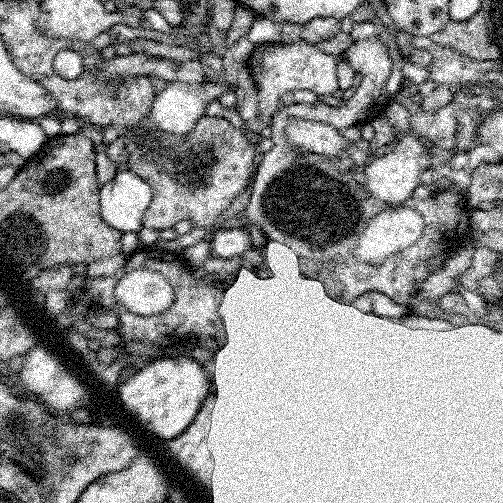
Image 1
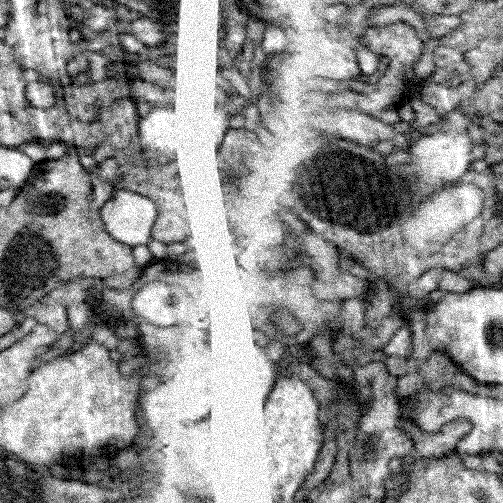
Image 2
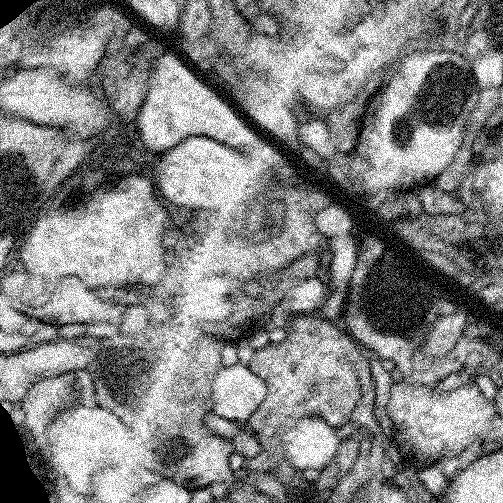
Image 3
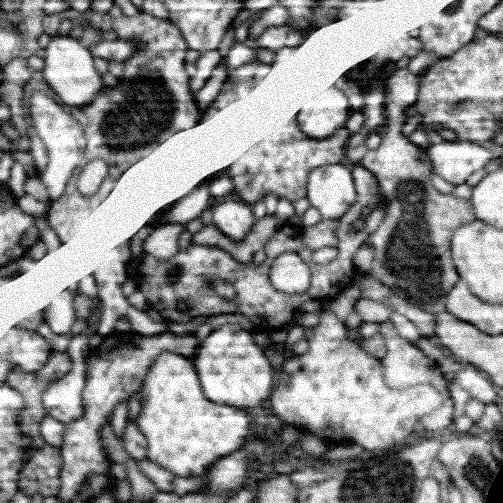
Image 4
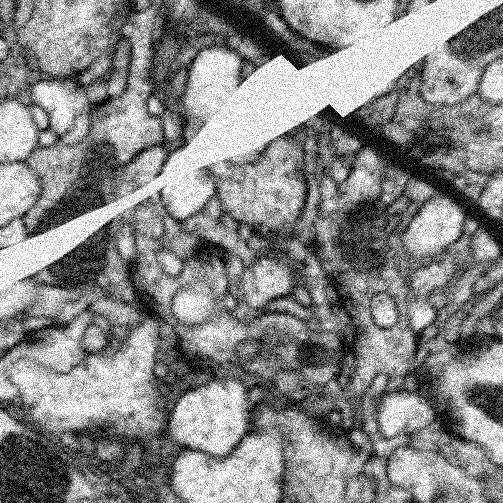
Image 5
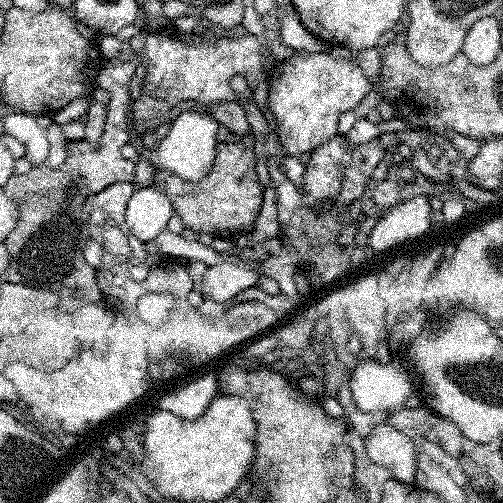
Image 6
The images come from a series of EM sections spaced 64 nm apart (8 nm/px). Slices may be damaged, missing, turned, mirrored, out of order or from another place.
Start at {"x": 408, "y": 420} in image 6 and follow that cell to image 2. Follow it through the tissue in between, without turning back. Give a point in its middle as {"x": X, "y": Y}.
{"x": 437, "y": 371}

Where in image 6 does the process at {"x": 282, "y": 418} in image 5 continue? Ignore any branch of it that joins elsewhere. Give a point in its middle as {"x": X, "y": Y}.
{"x": 296, "y": 435}

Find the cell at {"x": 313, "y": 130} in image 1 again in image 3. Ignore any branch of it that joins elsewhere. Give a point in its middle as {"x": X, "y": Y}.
{"x": 448, "y": 330}

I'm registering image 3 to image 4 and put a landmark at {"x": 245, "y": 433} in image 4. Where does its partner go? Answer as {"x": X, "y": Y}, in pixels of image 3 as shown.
{"x": 140, "y": 138}

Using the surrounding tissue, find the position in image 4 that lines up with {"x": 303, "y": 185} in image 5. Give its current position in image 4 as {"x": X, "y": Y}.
{"x": 220, "y": 97}

